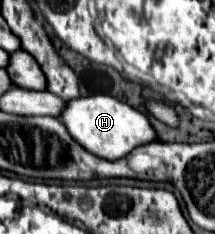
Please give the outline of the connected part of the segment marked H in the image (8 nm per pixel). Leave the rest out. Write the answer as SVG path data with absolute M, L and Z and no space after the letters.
M98 93L98 95L68 99L58 119L62 121L62 125L78 145L82 145L86 151L94 153L96 157L104 157L104 159L120 159L128 155L132 147L156 139L156 133L148 117L138 109L114 99L112 95Z

